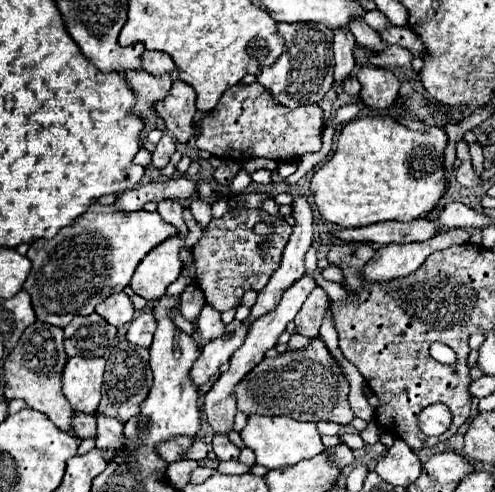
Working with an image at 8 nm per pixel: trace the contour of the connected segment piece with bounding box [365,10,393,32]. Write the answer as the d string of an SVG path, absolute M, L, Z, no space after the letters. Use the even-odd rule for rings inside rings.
M377 10L367 12L367 14L365 14L365 22L367 22L367 24L371 24L371 28L373 28L373 30L377 30L377 32L393 26L393 24L389 24L389 20L385 20L385 14L383 14L383 12L377 12Z

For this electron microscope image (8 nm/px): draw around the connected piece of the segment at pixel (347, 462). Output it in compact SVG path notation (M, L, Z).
M341 442L341 444L333 446L333 448L327 448L325 452L327 452L327 456L329 456L329 462L331 462L333 466L337 466L339 470L343 470L343 468L347 468L347 466L351 466L351 464L355 462L353 452L351 452L351 448L349 448L345 442Z

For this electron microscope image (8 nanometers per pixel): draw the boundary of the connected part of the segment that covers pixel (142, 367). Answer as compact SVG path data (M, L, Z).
M121 340L115 346L115 352L107 358L107 370L105 370L105 384L101 392L99 412L117 418L119 422L127 422L131 416L139 414L139 406L149 394L153 382L153 372L149 368L149 350L137 348L135 344L129 344L129 340Z

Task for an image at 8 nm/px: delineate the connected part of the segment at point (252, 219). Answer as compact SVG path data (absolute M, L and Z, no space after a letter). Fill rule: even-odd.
M235 208L225 212L221 218L213 218L209 226L203 230L203 236L199 242L193 246L193 258L197 266L197 282L207 298L207 302L219 310L225 312L229 308L239 306L239 298L243 296L245 290L261 290L269 282L273 270L279 266L283 248L291 236L291 226L283 220L271 218L265 210L259 208ZM257 222L269 222L273 226L273 234L269 236L271 248L267 252L261 252L259 244L263 238L255 234L253 226Z

